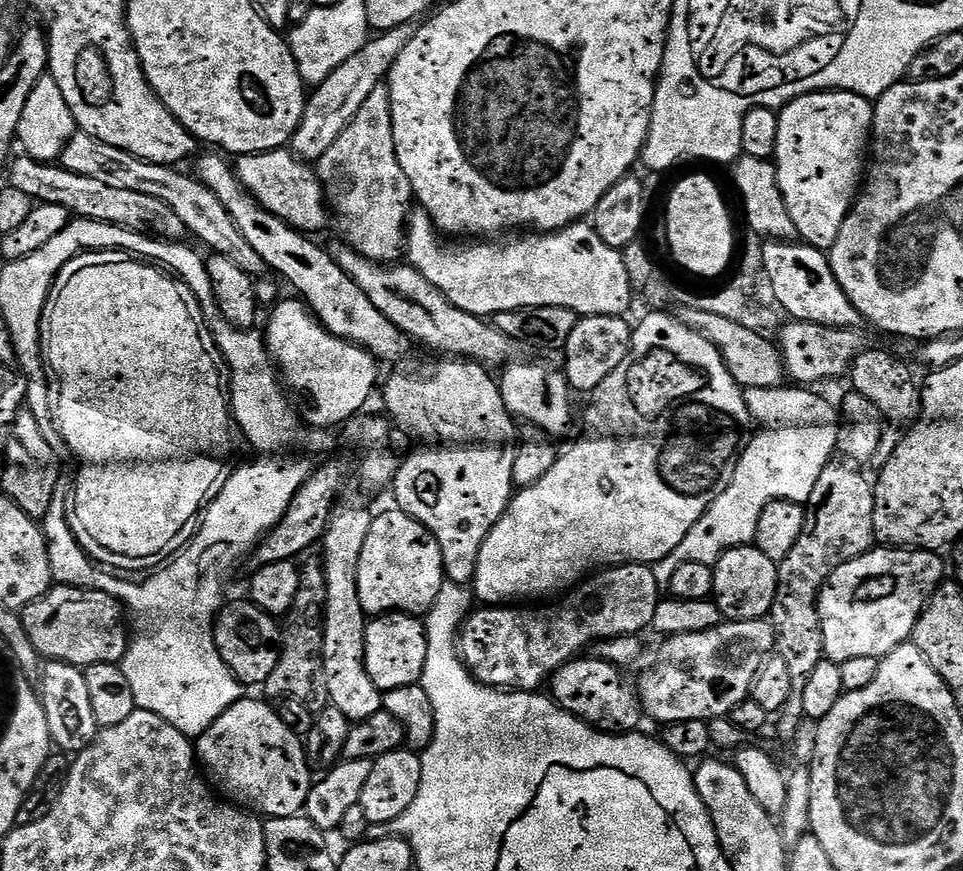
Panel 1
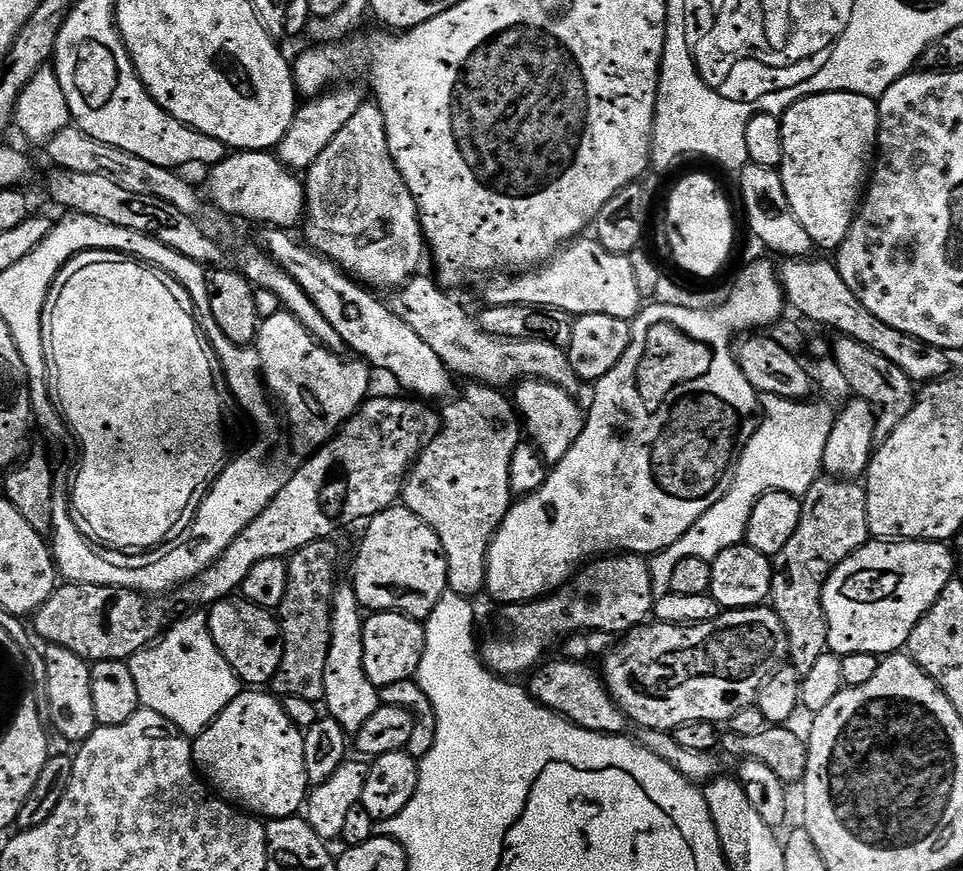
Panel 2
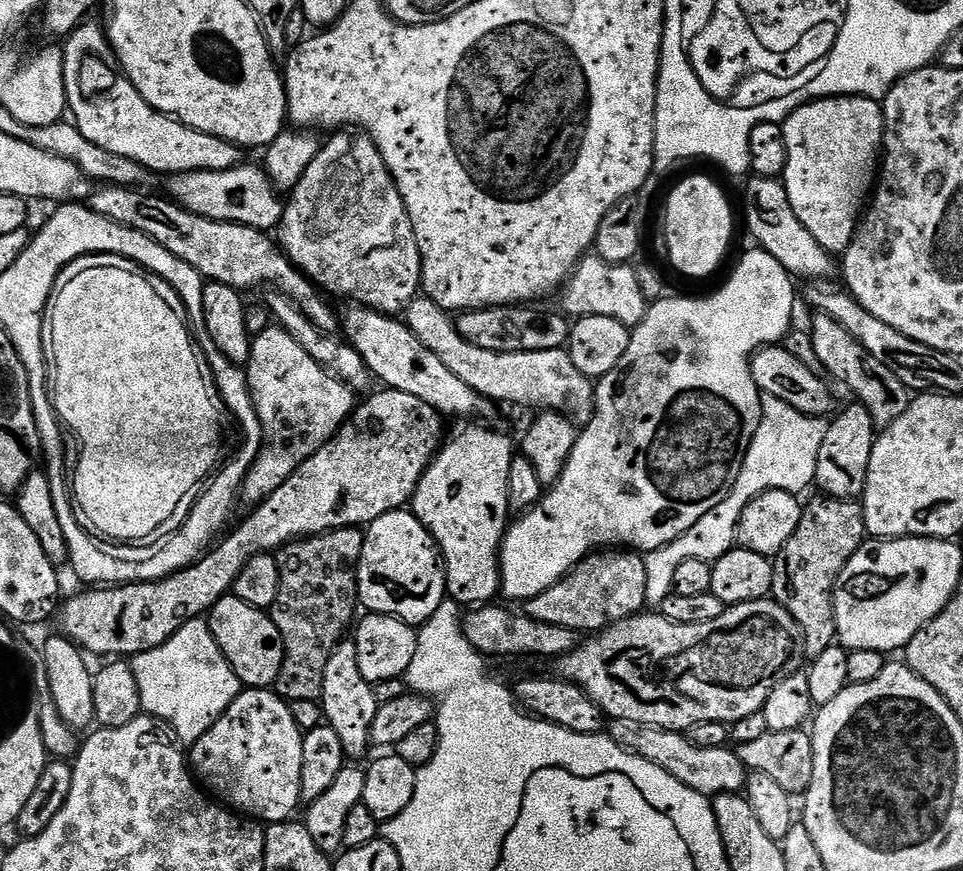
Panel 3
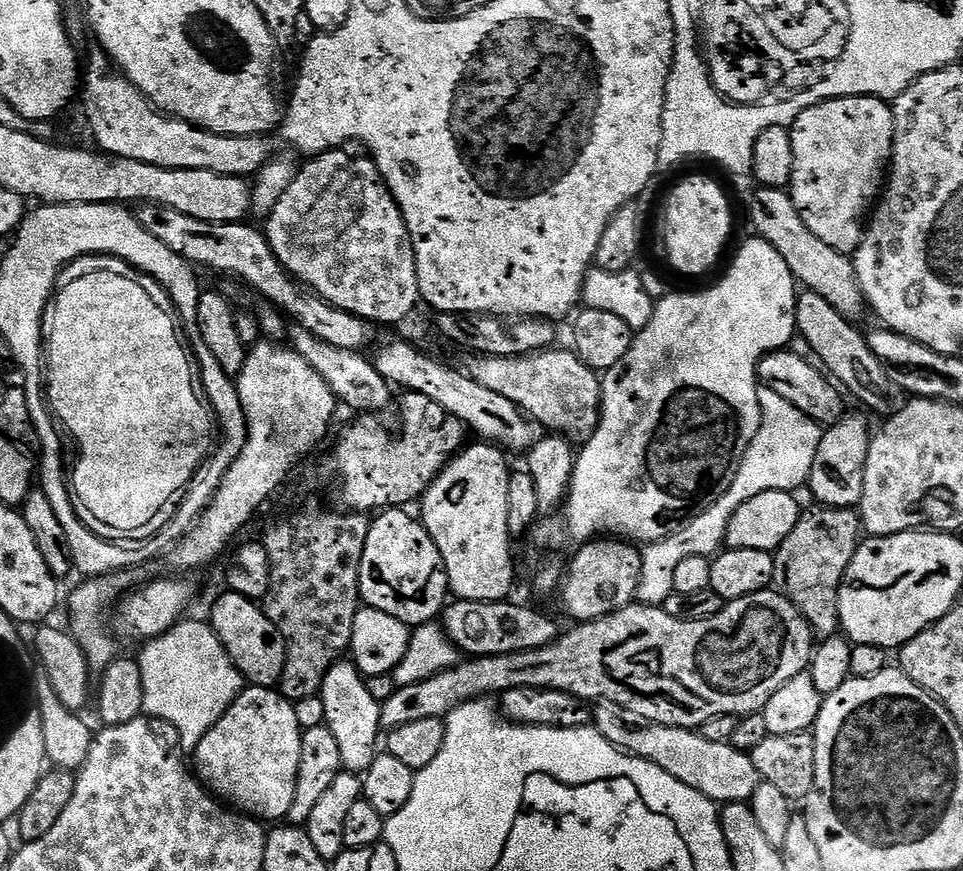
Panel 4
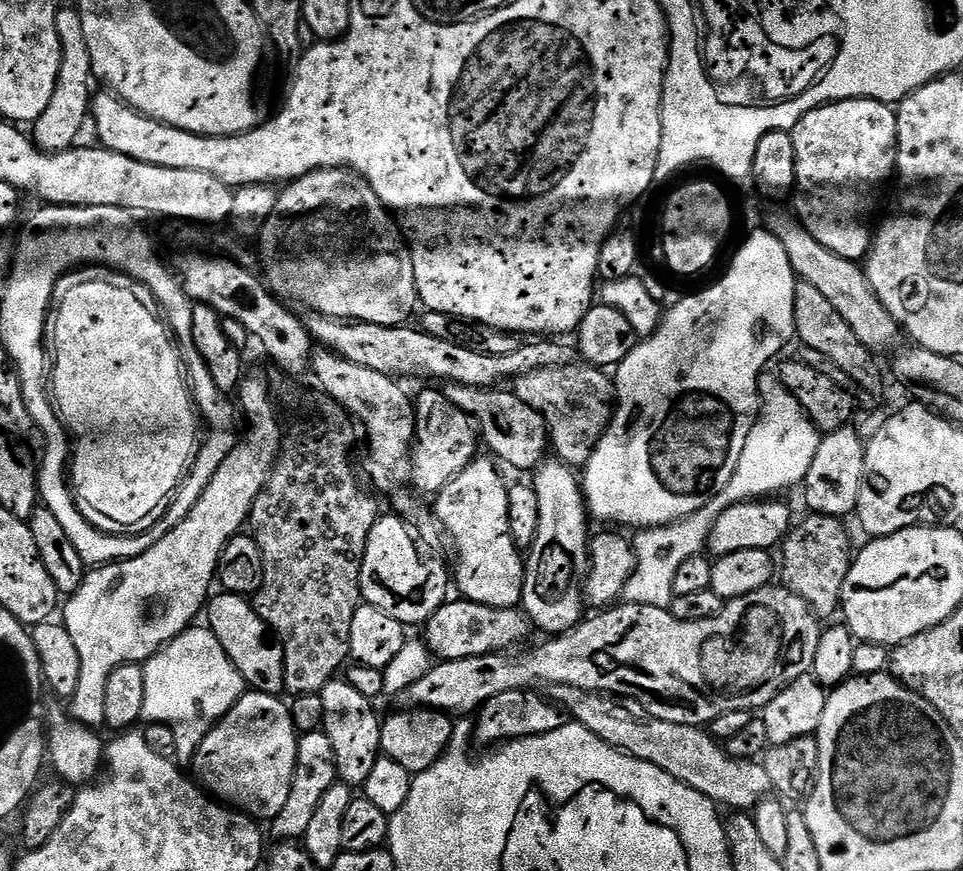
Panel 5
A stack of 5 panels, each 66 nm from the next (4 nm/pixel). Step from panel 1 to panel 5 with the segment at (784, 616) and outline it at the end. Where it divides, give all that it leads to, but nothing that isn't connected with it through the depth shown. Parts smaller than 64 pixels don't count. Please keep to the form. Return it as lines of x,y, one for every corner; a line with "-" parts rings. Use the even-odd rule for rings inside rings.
805,515
805,520
795,525
782,541
778,552
778,576
783,587
802,598
817,617
837,615
840,608
842,586
854,559
854,547
848,541
845,521
839,516

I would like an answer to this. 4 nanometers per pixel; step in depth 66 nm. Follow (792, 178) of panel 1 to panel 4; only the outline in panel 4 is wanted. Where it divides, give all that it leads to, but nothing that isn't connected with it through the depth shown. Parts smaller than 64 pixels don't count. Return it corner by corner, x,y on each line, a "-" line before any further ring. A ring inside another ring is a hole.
843,96
837,100
823,100
821,104
815,104
806,110
802,110
802,114
798,114
798,118
790,126
790,131
794,142
794,170
792,171
790,195
798,214
802,218
802,222
808,227
810,234
814,234
814,238
822,238
822,242
826,242
826,246
830,246
835,252
855,253
857,246
860,244
860,239
864,237
866,217
874,204
874,196
872,200
872,168
864,160
884,160
884,162
888,162
892,158
894,118
892,117
891,103
887,100
880,100
877,96

